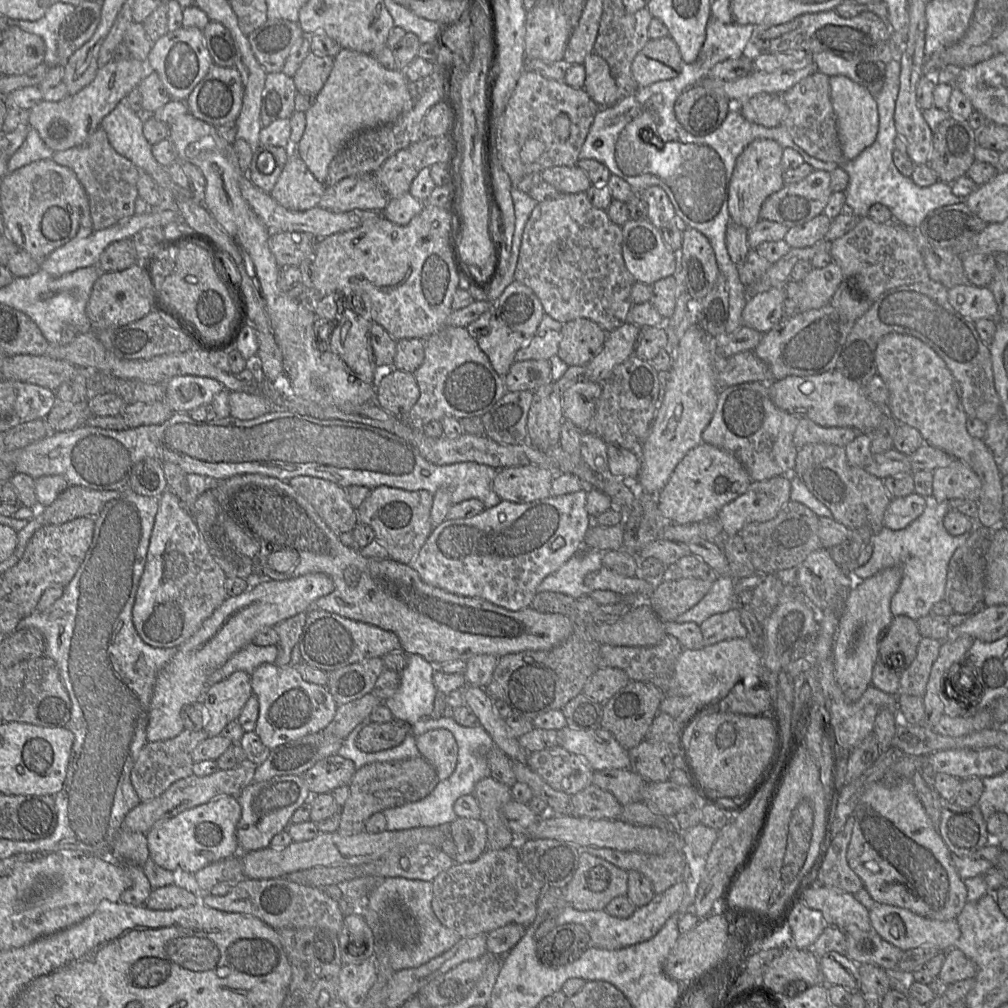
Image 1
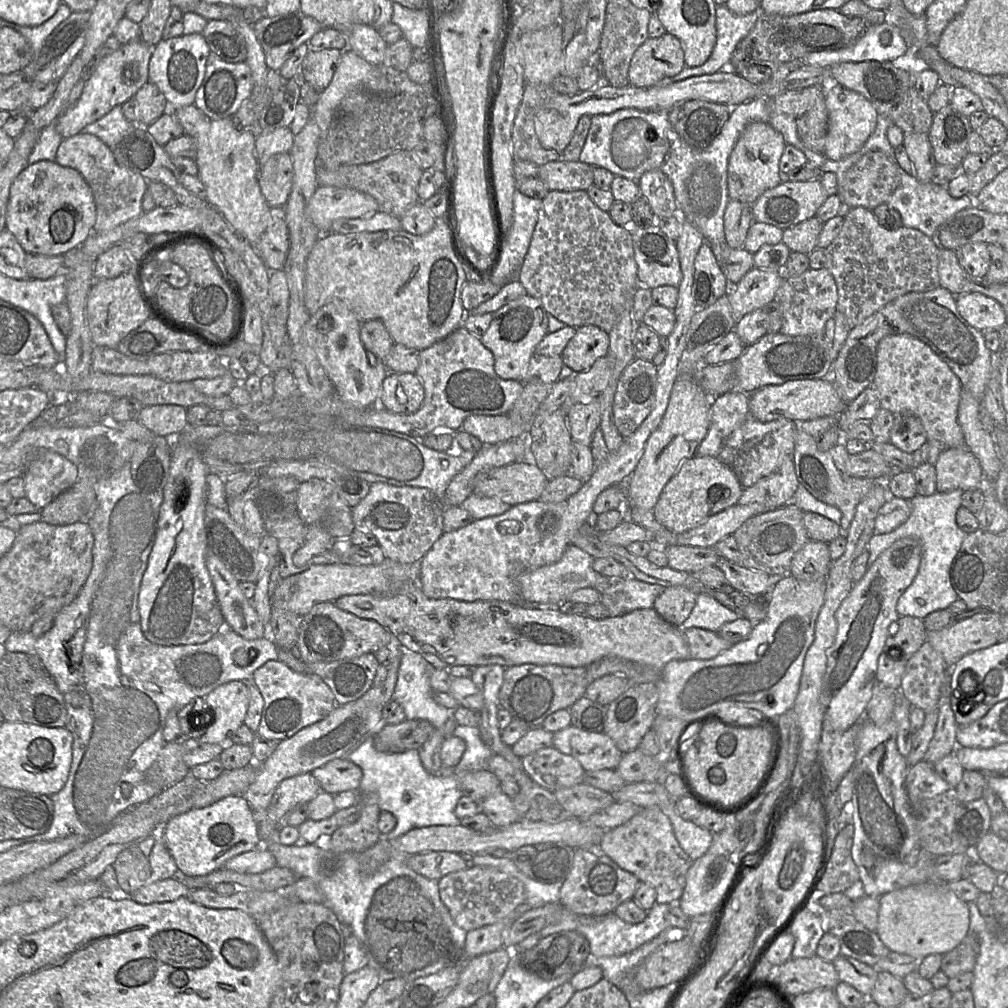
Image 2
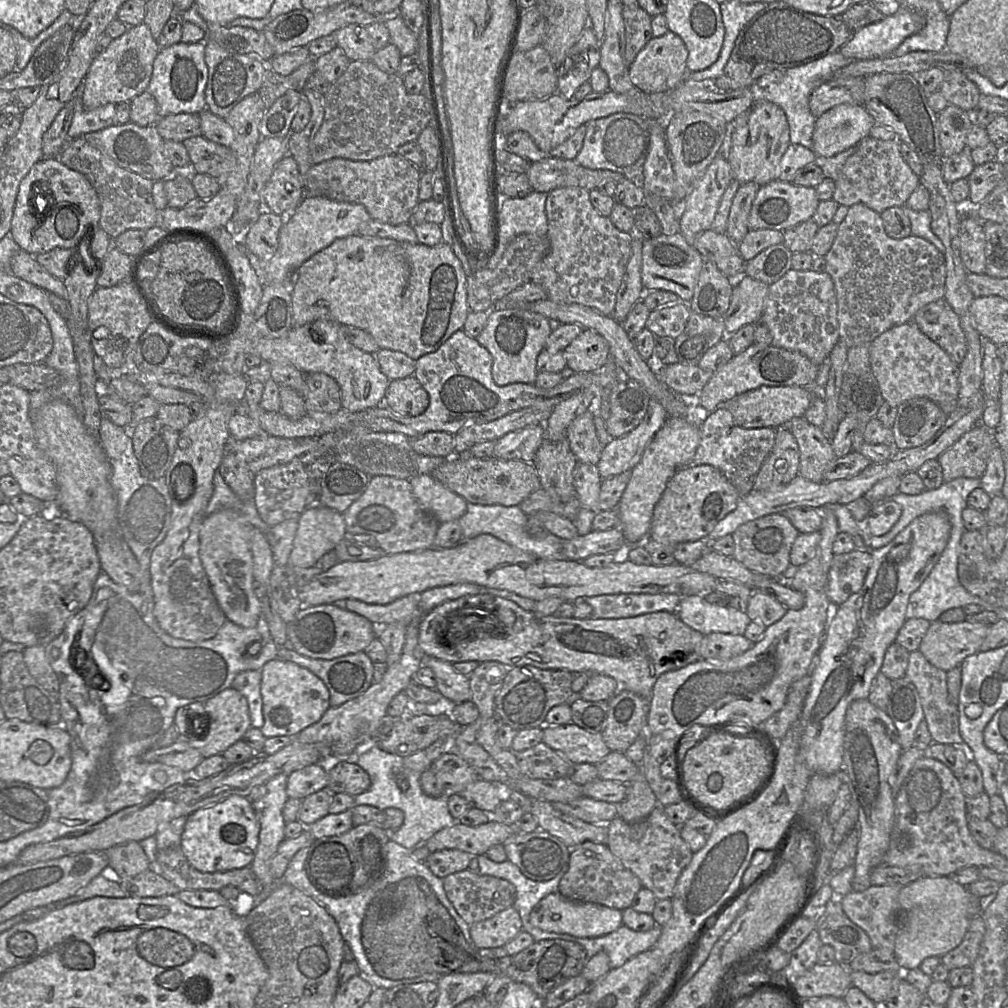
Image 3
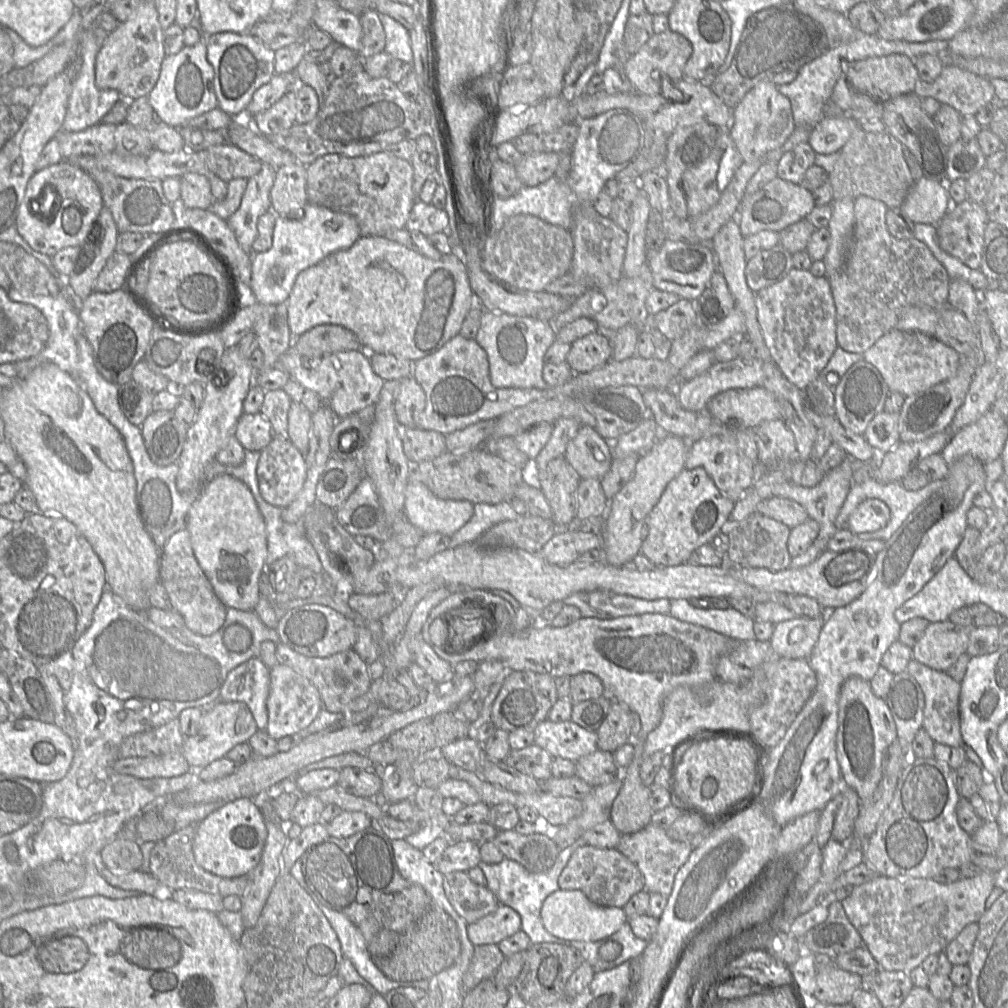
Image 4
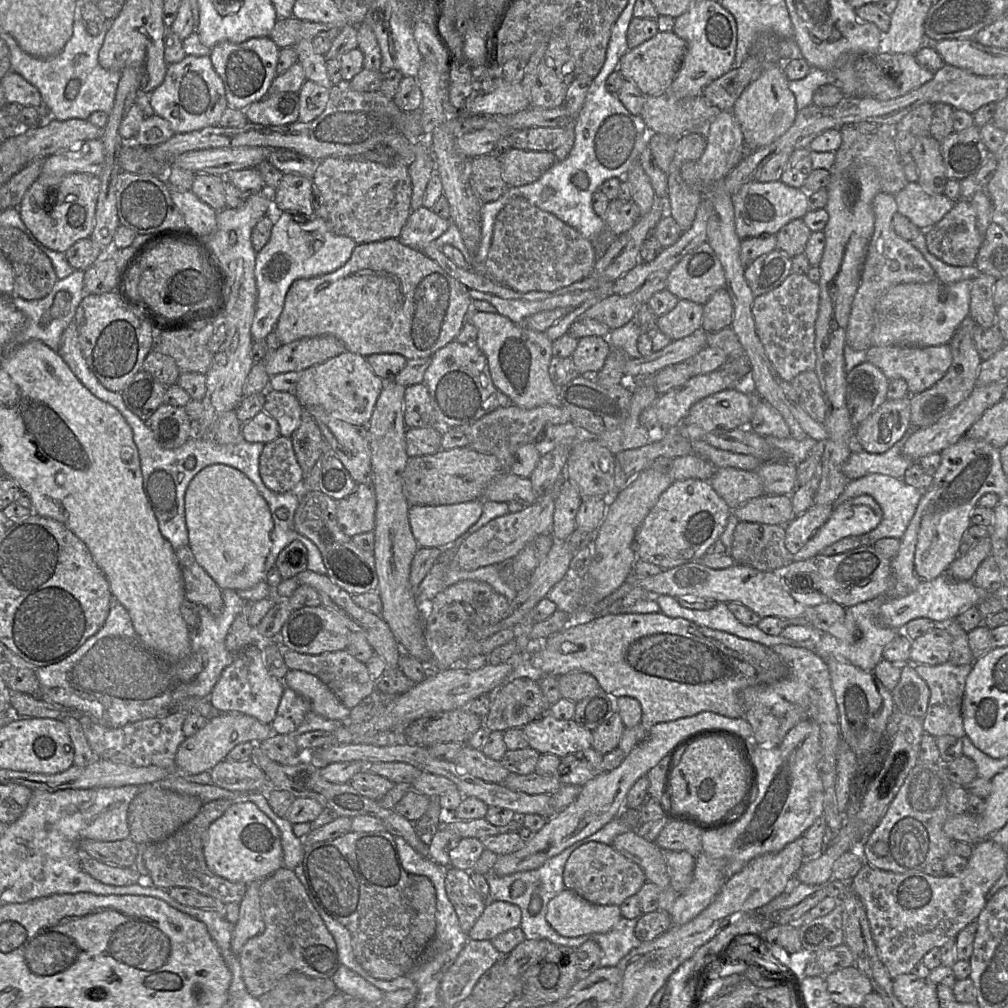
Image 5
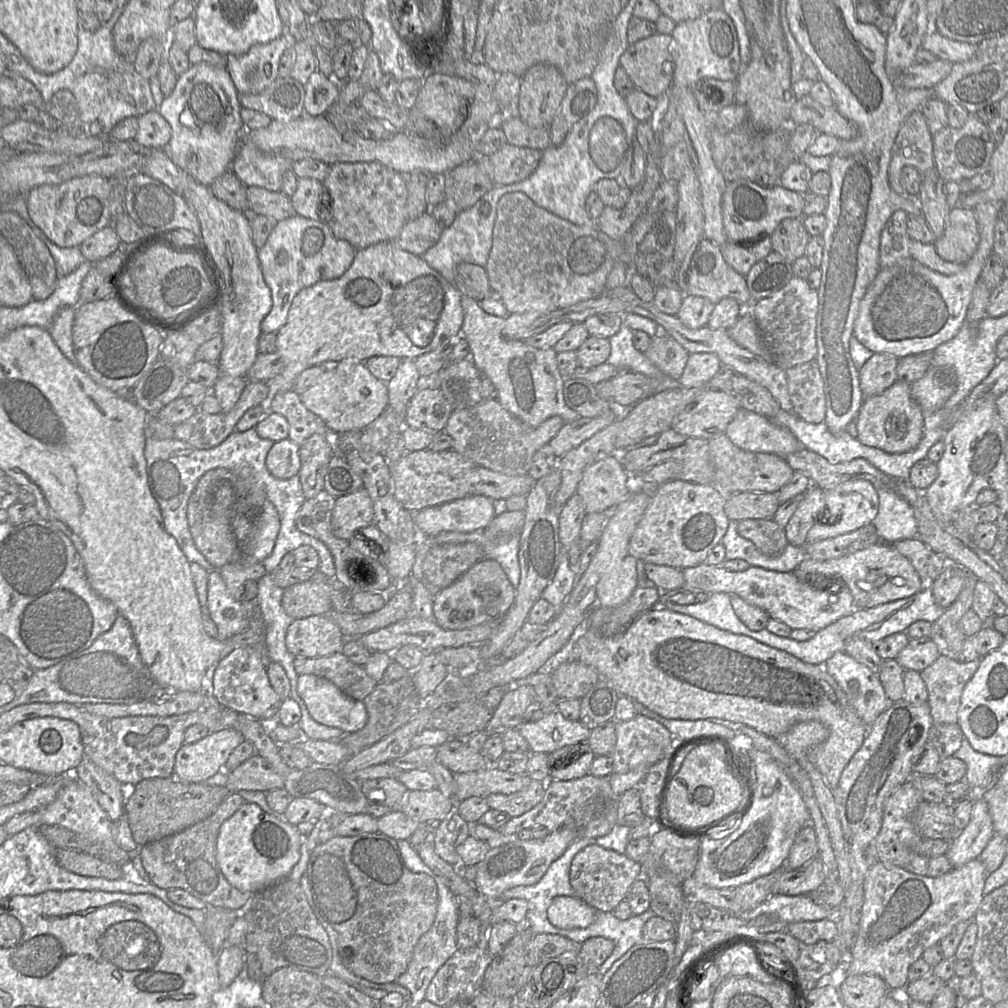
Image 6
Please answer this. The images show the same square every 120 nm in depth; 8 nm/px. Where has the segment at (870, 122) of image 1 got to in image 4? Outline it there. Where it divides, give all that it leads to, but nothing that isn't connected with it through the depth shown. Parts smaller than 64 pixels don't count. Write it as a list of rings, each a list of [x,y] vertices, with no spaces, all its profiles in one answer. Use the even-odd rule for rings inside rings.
[[[847,113],[840,117],[823,117],[812,129],[808,143],[816,154],[832,154],[841,150],[853,130],[859,126],[859,123]]]

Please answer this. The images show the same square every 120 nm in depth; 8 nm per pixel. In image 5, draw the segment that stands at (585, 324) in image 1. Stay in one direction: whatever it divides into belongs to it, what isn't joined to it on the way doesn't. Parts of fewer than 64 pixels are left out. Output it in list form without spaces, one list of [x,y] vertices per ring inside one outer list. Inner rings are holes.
[[[582,337],[578,341],[571,359],[579,374],[590,377],[603,368],[611,350],[612,346],[606,337]]]

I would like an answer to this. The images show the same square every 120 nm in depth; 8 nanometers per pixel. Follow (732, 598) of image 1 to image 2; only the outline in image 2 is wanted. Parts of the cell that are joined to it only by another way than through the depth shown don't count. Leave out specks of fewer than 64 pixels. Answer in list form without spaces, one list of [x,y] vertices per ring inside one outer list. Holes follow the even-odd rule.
[[[699,594],[689,617],[684,621],[682,629],[702,628],[717,632],[727,622],[741,618],[734,611],[719,603],[709,594]]]

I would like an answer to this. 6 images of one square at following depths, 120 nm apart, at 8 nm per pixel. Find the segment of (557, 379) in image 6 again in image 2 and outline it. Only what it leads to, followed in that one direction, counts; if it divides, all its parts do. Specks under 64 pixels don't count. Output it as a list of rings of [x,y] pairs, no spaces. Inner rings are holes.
[[[525,294],[492,313],[492,320],[480,341],[494,356],[494,371],[501,379],[522,381],[535,347],[548,334],[547,312],[536,298]]]

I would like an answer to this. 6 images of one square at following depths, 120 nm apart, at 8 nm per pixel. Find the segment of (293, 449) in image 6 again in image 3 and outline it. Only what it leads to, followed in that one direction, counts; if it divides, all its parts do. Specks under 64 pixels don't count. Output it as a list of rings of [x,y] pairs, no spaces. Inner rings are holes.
[[[295,458],[287,464],[263,469],[255,475],[253,501],[260,518],[272,527],[285,520],[298,518],[307,507],[315,504],[316,484],[311,482],[308,468]]]

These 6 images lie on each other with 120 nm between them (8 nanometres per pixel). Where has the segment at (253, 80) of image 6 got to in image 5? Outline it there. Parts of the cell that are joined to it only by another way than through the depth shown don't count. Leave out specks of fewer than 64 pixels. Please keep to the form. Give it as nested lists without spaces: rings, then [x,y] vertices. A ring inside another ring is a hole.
[[[269,37],[250,38],[245,42],[221,42],[210,52],[217,74],[222,79],[229,108],[245,110],[250,104],[263,99],[276,77],[280,48]]]

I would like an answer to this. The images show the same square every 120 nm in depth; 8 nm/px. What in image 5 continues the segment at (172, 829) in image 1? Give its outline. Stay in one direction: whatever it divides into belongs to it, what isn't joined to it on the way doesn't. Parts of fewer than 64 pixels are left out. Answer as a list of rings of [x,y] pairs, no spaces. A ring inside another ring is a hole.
[[[250,801],[233,803],[209,826],[203,851],[208,868],[232,882],[262,881],[283,866],[278,827]]]

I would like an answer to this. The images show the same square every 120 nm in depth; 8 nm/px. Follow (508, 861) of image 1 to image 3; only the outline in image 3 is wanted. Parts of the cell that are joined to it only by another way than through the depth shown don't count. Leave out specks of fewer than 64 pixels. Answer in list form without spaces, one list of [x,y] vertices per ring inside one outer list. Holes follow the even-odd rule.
[[[468,869],[443,878],[443,888],[457,913],[469,925],[494,916],[511,907],[515,901],[513,884],[498,877],[475,874]]]

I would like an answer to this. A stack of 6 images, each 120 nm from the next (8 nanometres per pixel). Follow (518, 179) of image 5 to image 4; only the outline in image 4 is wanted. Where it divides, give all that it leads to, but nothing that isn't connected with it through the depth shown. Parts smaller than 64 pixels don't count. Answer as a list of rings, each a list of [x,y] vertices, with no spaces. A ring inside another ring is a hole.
[[[555,152],[524,155],[515,165],[516,173],[524,186],[537,186],[551,177],[559,163],[559,154]]]

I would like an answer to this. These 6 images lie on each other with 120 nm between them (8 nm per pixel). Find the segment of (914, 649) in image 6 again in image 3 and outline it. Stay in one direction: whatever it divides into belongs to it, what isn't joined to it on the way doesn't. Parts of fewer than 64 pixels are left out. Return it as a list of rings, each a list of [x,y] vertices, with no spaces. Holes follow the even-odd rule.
[[[966,620],[931,622],[918,650],[933,666],[947,672],[980,650],[990,625]]]

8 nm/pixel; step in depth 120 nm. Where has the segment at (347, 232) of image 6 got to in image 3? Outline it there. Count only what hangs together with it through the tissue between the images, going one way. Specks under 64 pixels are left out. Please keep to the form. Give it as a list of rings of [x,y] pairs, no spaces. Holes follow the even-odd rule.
[[[385,155],[371,161],[332,158],[312,165],[306,175],[306,195],[322,196],[334,201],[363,205],[371,219],[390,224],[409,223],[419,200],[422,170],[396,155]]]

